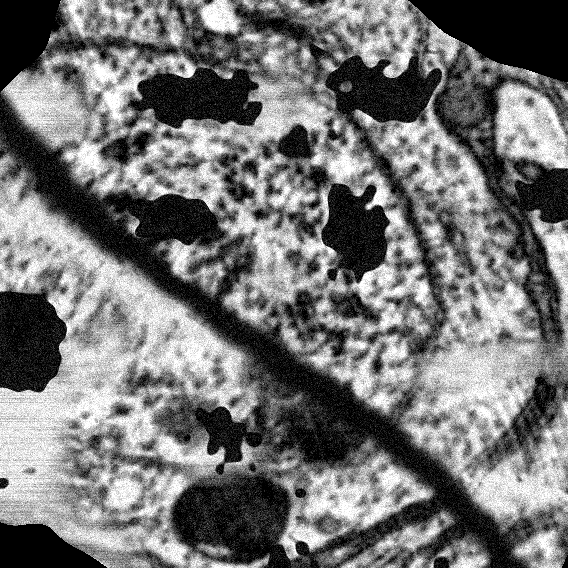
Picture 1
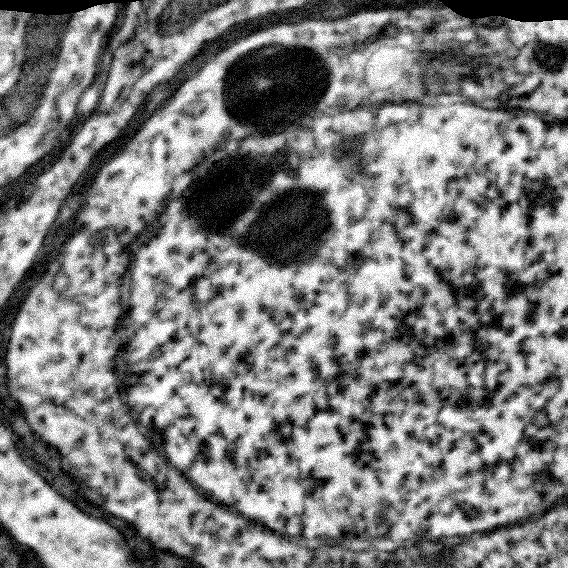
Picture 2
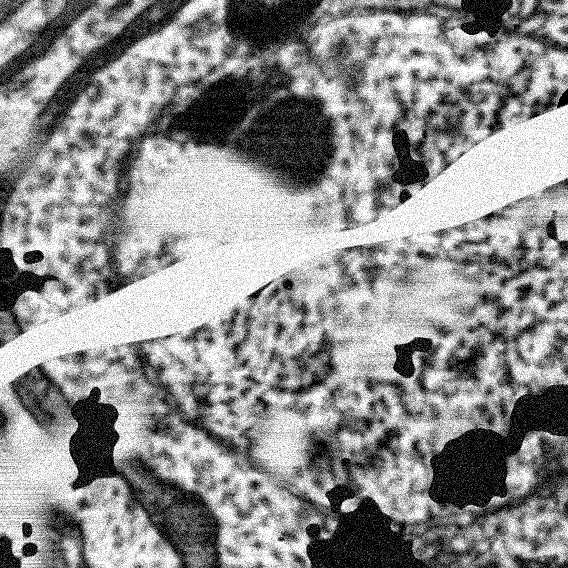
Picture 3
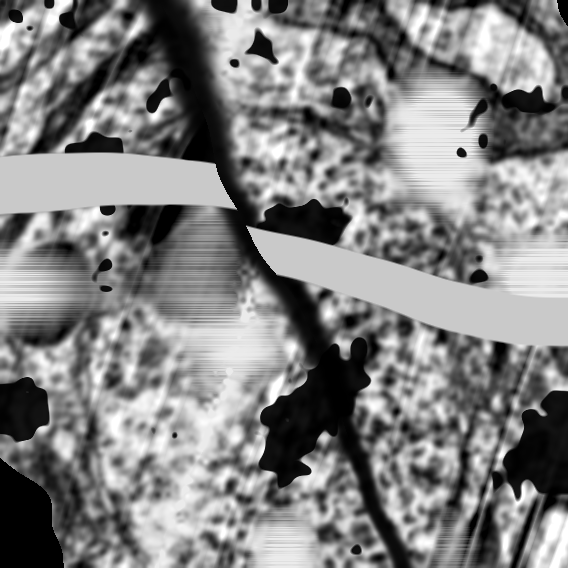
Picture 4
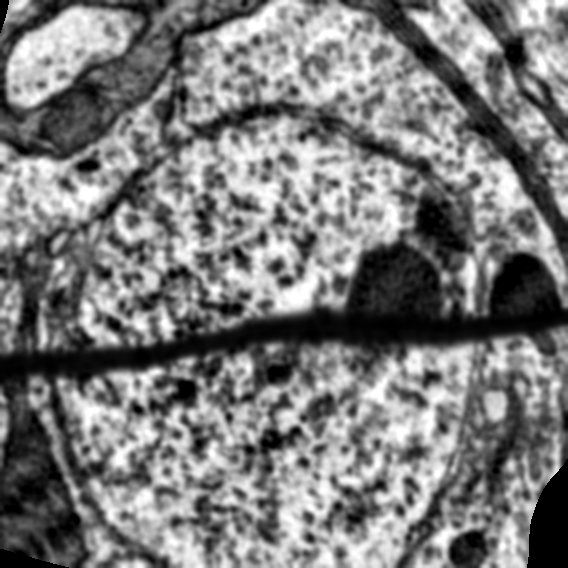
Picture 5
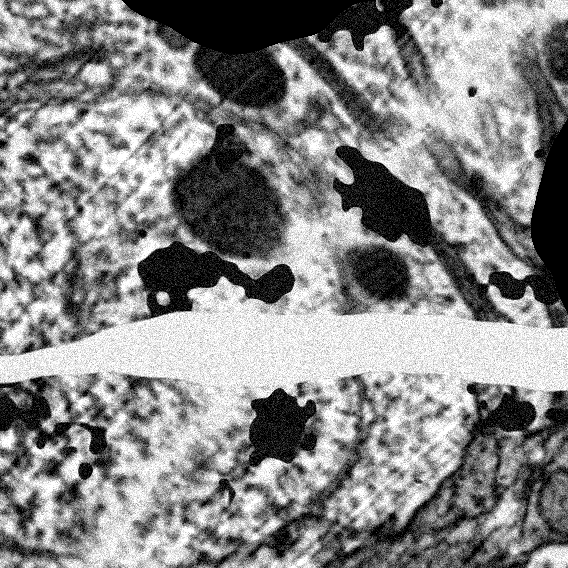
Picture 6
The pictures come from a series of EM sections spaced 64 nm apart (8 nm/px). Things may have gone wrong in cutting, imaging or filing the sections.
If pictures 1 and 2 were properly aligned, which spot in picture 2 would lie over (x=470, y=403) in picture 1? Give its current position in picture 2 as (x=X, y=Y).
(x=58, y=334)

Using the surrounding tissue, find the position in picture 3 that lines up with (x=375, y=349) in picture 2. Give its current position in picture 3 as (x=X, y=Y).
(x=380, y=297)

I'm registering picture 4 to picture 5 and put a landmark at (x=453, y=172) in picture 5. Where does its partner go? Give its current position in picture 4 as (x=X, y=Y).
(x=167, y=111)

